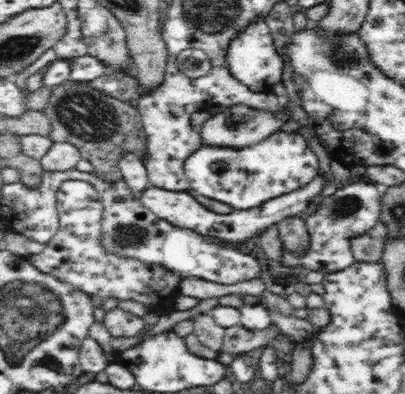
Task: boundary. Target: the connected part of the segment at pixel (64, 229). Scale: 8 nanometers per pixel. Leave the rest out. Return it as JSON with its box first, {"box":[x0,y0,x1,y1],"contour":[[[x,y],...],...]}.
{"box":[27,180,183,315],"contour":[[[66,180],[59,186],[56,207],[60,220],[57,234],[45,244],[43,252],[27,258],[35,268],[71,284],[72,287],[86,292],[89,296],[99,296],[102,299],[113,297],[117,300],[136,300],[143,303],[149,312],[155,312],[159,315],[175,311],[173,303],[179,294],[179,283],[183,280],[183,278],[179,278],[179,274],[164,270],[160,266],[145,264],[136,258],[107,252],[102,247],[100,243],[103,236],[101,221],[104,206],[100,195],[91,184],[82,180]]]}

